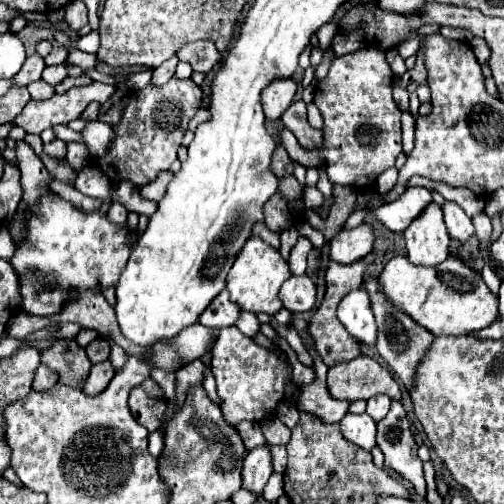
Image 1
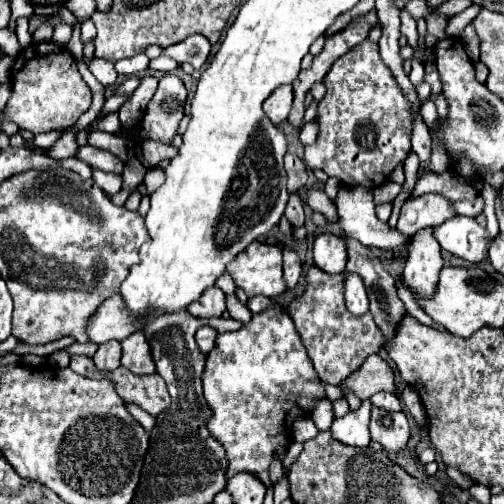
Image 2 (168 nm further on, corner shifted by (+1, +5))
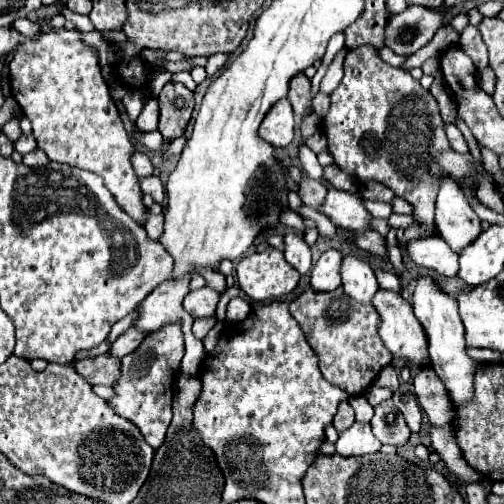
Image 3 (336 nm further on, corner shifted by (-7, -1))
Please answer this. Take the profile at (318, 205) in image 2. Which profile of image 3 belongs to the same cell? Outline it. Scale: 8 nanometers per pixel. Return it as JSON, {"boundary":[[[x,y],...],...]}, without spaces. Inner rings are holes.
{"boundary":[[[302,176],[302,180],[298,182],[298,196],[302,198],[304,204],[312,206],[314,210],[316,206],[320,206],[320,202],[324,202],[324,194],[326,194],[326,188],[318,180]]]}

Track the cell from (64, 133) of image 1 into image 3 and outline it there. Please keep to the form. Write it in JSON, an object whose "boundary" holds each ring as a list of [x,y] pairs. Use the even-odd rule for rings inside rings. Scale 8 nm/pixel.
{"boundary":[[[136,152],[132,156],[132,164],[134,164],[134,170],[138,172],[140,178],[146,178],[146,176],[152,176],[154,174],[154,166],[152,166],[150,158],[146,154],[142,154],[142,152]]]}

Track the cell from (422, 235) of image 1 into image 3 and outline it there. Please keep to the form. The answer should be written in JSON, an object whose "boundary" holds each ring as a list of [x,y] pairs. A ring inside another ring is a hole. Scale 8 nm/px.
{"boundary":[[[422,276],[416,284],[416,290],[414,290],[414,314],[416,314],[416,318],[420,320],[420,324],[426,332],[428,354],[430,354],[430,360],[432,360],[432,368],[436,370],[440,380],[444,382],[452,404],[454,406],[468,404],[474,396],[474,374],[484,362],[478,362],[478,360],[470,358],[468,352],[466,352],[464,324],[460,320],[456,300],[450,298],[448,294],[444,294],[432,278]]]}

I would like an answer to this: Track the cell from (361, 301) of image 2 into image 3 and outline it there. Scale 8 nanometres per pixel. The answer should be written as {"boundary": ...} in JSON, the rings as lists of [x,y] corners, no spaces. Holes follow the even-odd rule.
{"boundary":[[[354,252],[342,256],[340,276],[344,292],[358,302],[370,302],[372,294],[376,294],[376,290],[380,288],[370,262]]]}

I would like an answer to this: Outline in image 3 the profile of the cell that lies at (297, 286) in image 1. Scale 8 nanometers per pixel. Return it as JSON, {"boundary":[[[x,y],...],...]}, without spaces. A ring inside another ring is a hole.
{"boundary":[[[294,232],[284,234],[284,256],[286,256],[286,262],[292,268],[296,268],[300,274],[306,274],[312,266],[312,262],[310,262],[312,252],[310,252],[308,244],[304,242],[302,236],[298,236]]]}

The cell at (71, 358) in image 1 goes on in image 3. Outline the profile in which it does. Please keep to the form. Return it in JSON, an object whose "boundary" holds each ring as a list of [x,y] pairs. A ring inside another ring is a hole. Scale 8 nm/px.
{"boundary":[[[110,352],[100,354],[96,358],[76,360],[72,366],[80,376],[84,376],[84,380],[90,386],[96,386],[96,384],[112,386],[116,382],[116,378],[120,376],[120,362],[114,360],[114,356]]]}

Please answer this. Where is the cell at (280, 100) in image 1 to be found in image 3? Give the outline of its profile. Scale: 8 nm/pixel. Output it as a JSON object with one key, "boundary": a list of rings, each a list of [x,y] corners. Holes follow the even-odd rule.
{"boundary":[[[284,98],[276,102],[270,112],[266,114],[264,122],[258,128],[260,138],[264,138],[268,144],[276,148],[284,148],[292,142],[294,136],[294,114],[290,102]]]}

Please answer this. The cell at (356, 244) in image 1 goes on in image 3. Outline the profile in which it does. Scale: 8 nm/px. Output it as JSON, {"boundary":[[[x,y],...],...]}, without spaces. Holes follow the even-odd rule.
{"boundary":[[[334,248],[326,250],[310,274],[310,288],[312,290],[336,290],[340,286],[340,258],[342,254]]]}

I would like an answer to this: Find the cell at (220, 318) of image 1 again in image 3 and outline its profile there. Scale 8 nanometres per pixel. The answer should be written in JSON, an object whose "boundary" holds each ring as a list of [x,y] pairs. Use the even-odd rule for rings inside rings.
{"boundary":[[[206,286],[206,288],[200,288],[200,290],[192,290],[184,298],[182,306],[192,318],[204,318],[204,316],[212,316],[216,312],[218,300],[220,300],[220,294]]]}

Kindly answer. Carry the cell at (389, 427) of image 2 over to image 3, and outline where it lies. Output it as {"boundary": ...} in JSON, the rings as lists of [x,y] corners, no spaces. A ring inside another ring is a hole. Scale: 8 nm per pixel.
{"boundary":[[[384,400],[374,408],[374,418],[372,418],[372,432],[382,444],[394,444],[402,446],[410,438],[410,430],[404,422],[404,416],[400,410],[392,404],[392,400]]]}

